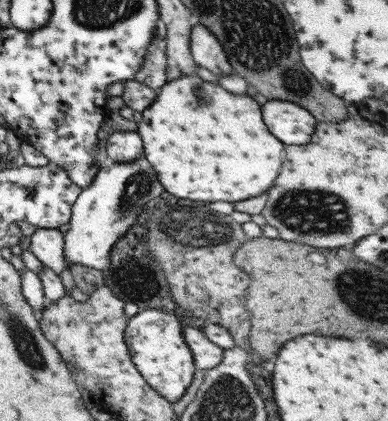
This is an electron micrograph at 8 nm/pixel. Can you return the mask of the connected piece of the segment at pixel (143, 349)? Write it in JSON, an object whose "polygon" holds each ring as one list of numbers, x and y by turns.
{"polygon":[[146,309,129,318,124,333,132,362,140,371,143,379,161,397,171,403,175,403,183,397,185,389,191,385,196,372,196,365,191,350,185,343,182,329,181,322,175,314,157,309]]}

